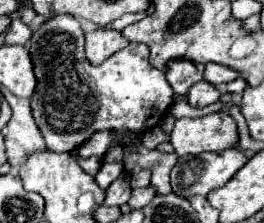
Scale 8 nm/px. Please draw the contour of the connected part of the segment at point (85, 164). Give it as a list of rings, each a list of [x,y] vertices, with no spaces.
[[[74,155],[76,157],[76,161],[78,161],[78,165],[88,173],[88,175],[96,175],[96,171],[100,169],[100,165],[102,165],[102,159],[100,157],[88,157],[88,159],[80,159],[78,155]]]

